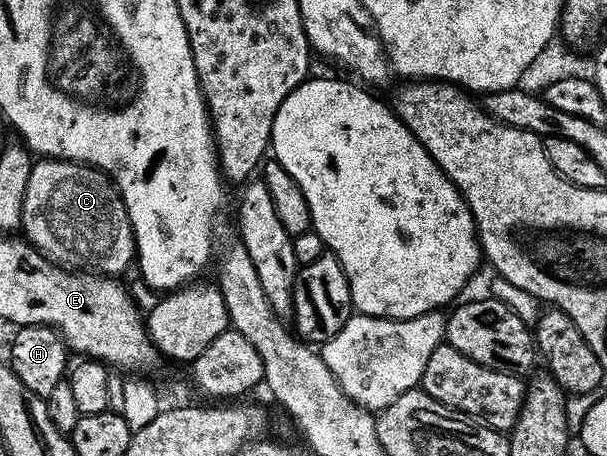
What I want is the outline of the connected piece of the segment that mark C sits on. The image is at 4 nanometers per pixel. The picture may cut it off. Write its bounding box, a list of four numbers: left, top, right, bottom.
[21,157,136,276]

